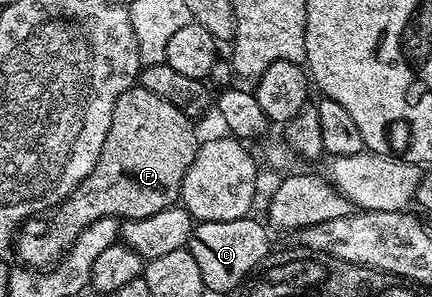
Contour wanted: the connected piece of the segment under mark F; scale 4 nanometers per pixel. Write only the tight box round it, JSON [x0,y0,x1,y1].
[17,87,201,271]

